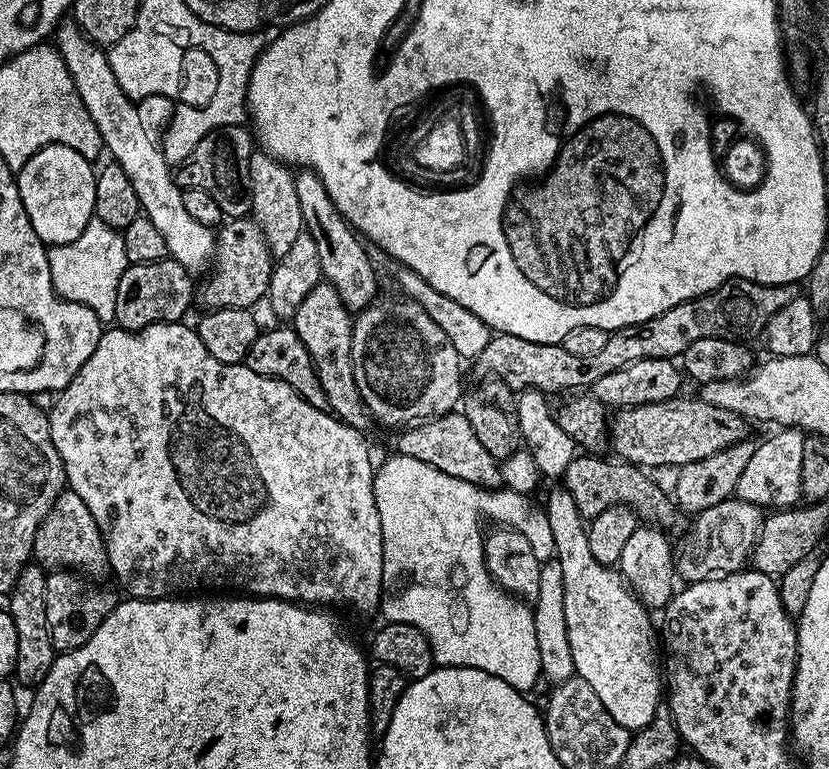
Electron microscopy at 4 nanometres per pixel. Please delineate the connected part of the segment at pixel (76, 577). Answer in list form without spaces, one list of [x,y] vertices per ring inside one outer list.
[[[52,570],[44,577],[46,582],[46,622],[50,626],[50,638],[57,653],[82,647],[102,626],[102,622],[116,609],[118,596],[108,588],[99,588],[87,576],[71,570]]]

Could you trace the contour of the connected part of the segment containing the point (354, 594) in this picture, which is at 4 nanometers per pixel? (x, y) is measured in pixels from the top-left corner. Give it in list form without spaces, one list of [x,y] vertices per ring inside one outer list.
[[[177,322],[175,324],[151,324],[137,332],[128,332],[119,326],[109,327],[101,331],[98,338],[98,346],[94,346],[94,354],[86,358],[82,370],[78,370],[75,378],[67,384],[65,388],[55,397],[56,405],[50,408],[48,421],[50,422],[50,438],[54,442],[54,450],[58,450],[58,458],[62,458],[64,467],[64,479],[67,487],[82,502],[86,502],[86,507],[90,509],[90,514],[94,514],[96,525],[100,527],[100,533],[104,536],[104,545],[108,547],[108,562],[111,575],[120,579],[120,584],[125,588],[129,597],[137,600],[163,600],[175,597],[177,594],[196,594],[200,584],[205,584],[208,588],[216,588],[221,584],[224,590],[235,590],[240,594],[247,594],[253,598],[271,598],[273,600],[291,600],[299,602],[305,606],[332,606],[328,604],[341,604],[344,608],[354,608],[358,612],[374,612],[380,606],[380,593],[384,591],[382,586],[382,562],[384,561],[384,551],[382,550],[382,522],[378,518],[378,502],[374,502],[374,463],[372,456],[368,453],[368,444],[365,433],[352,428],[349,424],[344,424],[332,415],[331,412],[310,406],[310,402],[303,400],[299,394],[286,382],[275,380],[262,374],[254,374],[247,363],[227,364],[218,362],[206,346],[202,346],[202,338],[198,338],[195,327],[187,323]]]

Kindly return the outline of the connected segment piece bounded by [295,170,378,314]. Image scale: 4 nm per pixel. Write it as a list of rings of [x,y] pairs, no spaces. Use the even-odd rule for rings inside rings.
[[[300,170],[295,173],[296,189],[298,190],[298,206],[302,206],[304,231],[314,238],[314,246],[318,246],[318,262],[321,277],[334,290],[338,290],[338,298],[355,314],[367,308],[377,299],[376,276],[377,269],[373,268],[368,257],[365,241],[354,231],[351,224],[344,219],[344,215],[334,206],[330,194],[326,194],[326,186],[322,178],[311,170]]]

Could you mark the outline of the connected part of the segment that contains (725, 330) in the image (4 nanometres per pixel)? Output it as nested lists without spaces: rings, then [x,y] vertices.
[[[733,278],[712,292],[682,302],[646,322],[617,328],[609,335],[606,346],[602,346],[602,350],[597,350],[595,354],[570,354],[563,343],[526,342],[526,338],[496,334],[478,360],[484,363],[488,371],[485,373],[506,382],[513,390],[537,388],[545,394],[588,390],[598,382],[598,378],[606,378],[606,374],[614,374],[628,364],[683,357],[684,351],[698,342],[698,338],[751,341],[751,336],[759,337],[766,322],[770,322],[770,318],[782,310],[782,306],[794,302],[797,294],[796,284],[759,284],[753,280]]]

